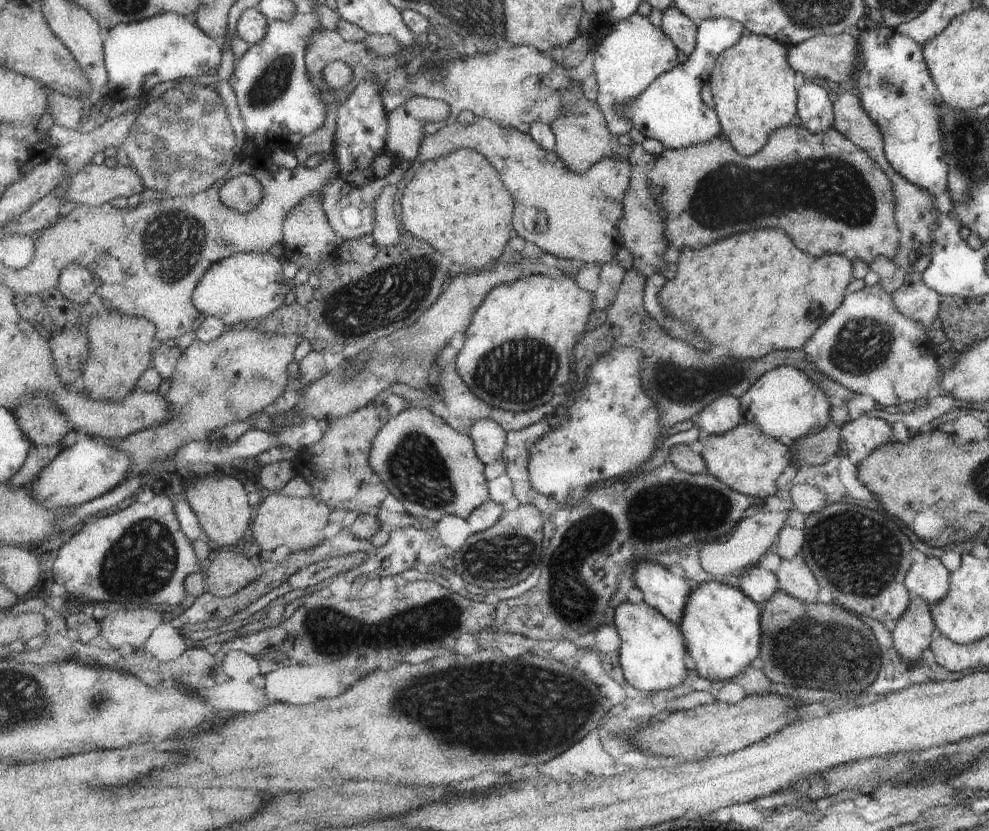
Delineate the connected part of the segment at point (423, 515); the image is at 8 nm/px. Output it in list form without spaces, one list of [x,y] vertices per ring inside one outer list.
[[[411,407],[387,422],[374,443],[370,462],[375,473],[386,482],[390,494],[405,506],[409,515],[422,521],[434,521],[439,524],[445,516],[461,516],[467,520],[477,508],[490,501],[489,481],[484,474],[486,465],[476,452],[473,438],[467,434],[467,431],[463,432],[451,427],[439,416],[423,408]]]

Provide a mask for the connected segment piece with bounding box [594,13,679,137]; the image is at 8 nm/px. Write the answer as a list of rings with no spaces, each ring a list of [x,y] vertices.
[[[633,14],[629,19],[620,21],[613,32],[596,48],[594,73],[598,84],[596,103],[600,105],[611,132],[617,137],[628,134],[634,128],[629,117],[618,113],[618,105],[625,105],[639,99],[664,73],[677,66],[679,50],[674,41],[651,20],[641,14]]]

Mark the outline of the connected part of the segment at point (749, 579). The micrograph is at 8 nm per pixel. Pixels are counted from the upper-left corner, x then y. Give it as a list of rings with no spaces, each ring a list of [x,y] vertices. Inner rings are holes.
[[[753,566],[739,576],[739,591],[750,597],[754,604],[763,605],[778,590],[776,576]]]

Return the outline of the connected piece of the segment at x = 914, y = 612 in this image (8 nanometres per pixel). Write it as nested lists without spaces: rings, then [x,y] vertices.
[[[913,595],[905,612],[890,626],[893,649],[910,664],[921,660],[921,653],[929,649],[933,639],[935,629],[928,608],[921,598]]]

